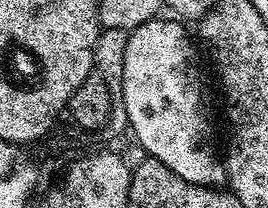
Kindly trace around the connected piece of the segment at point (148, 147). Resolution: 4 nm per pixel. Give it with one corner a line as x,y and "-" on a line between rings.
160,16
128,33
123,77
127,125
130,133
135,133
134,141
142,148
146,157
165,164
165,168
169,168
189,184
219,188
227,181
227,167
220,155
219,158
215,155
215,146
210,142
211,114
207,111
207,98
203,95
203,74
195,59
196,43
193,38
191,43
191,38
182,25
186,26
174,17

